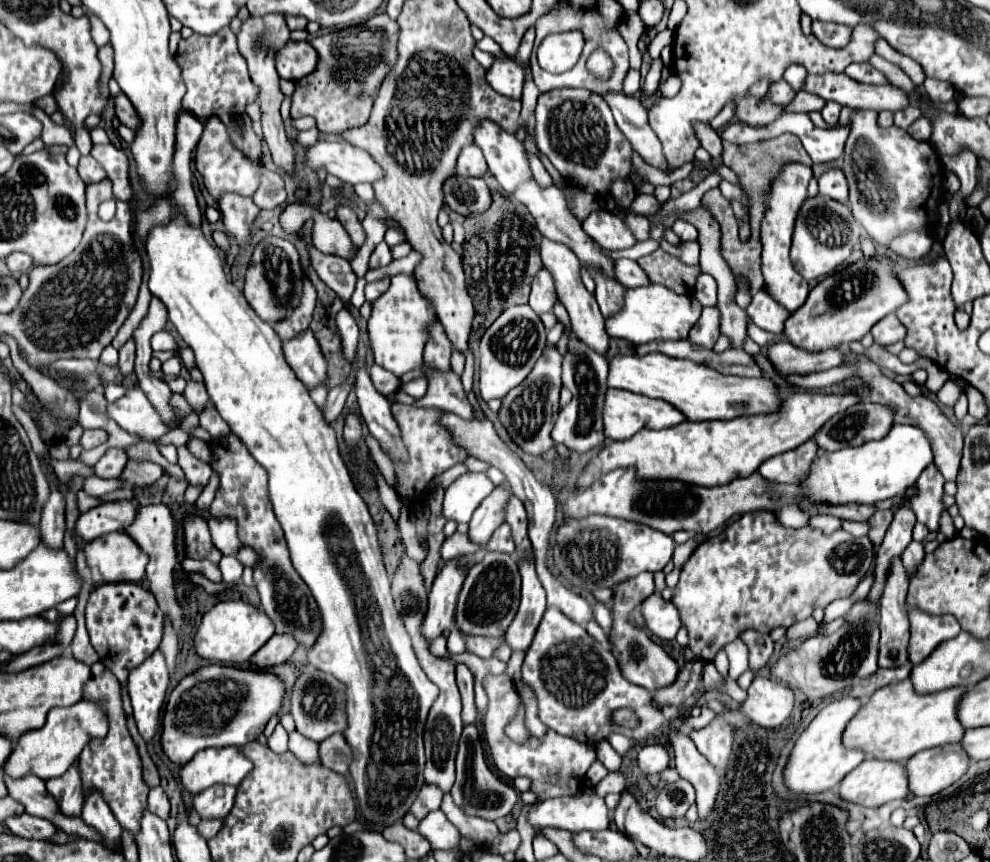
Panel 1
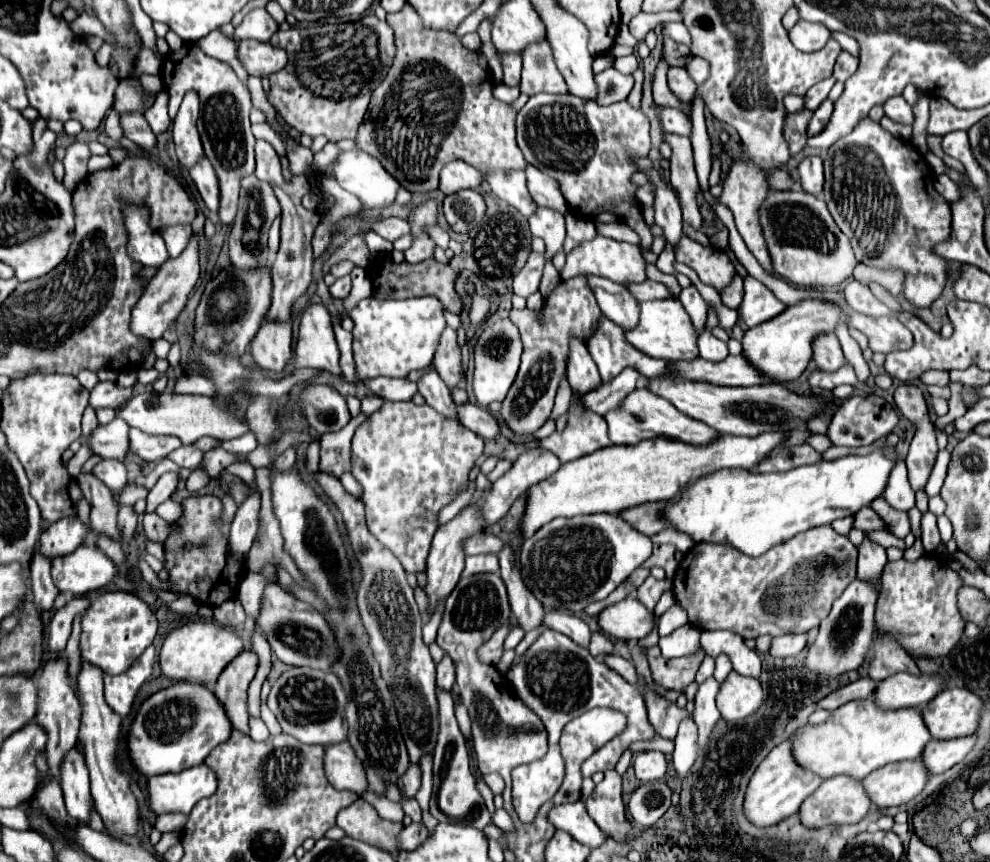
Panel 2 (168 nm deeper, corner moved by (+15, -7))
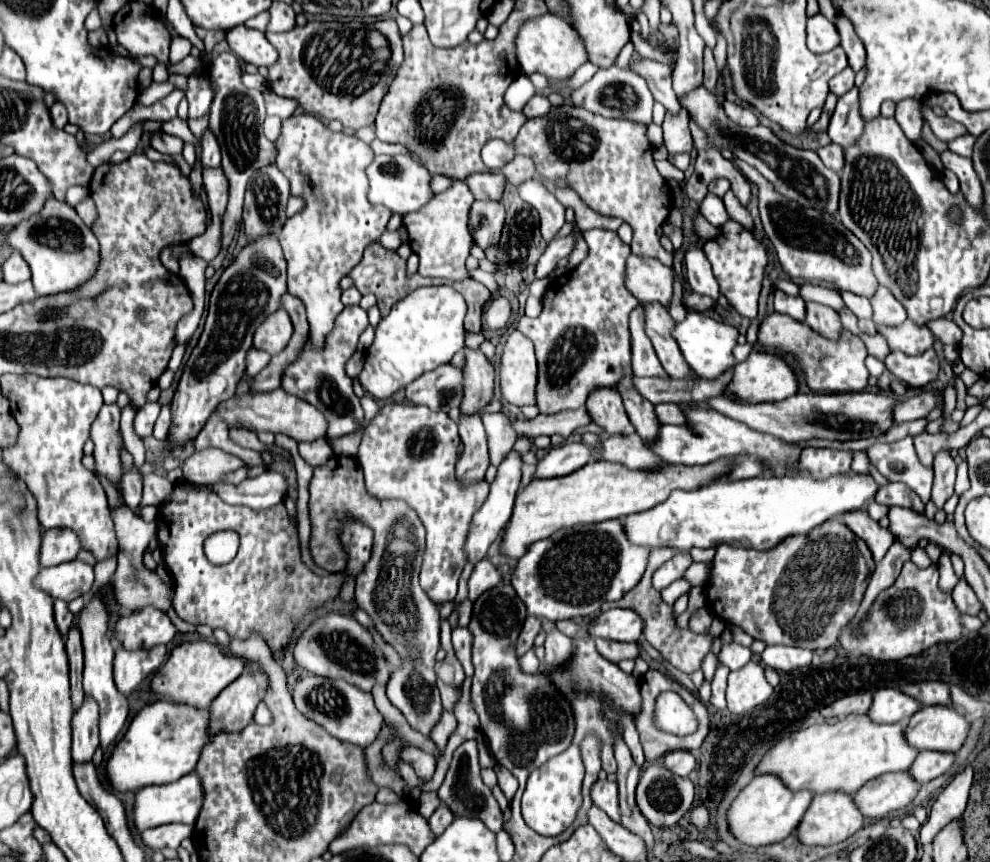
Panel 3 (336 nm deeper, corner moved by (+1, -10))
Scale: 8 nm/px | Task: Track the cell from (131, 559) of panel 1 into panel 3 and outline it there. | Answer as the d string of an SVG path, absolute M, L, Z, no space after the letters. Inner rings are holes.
M72 560L70 564L58 564L54 568L42 568L36 584L44 592L50 592L52 598L70 602L92 592L94 568L82 560Z

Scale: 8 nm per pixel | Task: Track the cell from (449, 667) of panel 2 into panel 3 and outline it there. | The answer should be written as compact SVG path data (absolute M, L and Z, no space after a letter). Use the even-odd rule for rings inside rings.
M456 628L456 630L452 630L452 644L454 644L456 658L460 660L466 676L472 676L474 674L474 666L472 666L472 660L470 660L472 640L470 640L468 628Z

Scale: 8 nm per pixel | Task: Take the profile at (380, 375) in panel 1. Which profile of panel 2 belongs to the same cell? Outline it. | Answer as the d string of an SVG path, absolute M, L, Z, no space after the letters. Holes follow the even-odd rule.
M378 377L378 379L366 381L366 385L374 391L374 395L388 399L388 401L410 401L418 393L416 383L408 381L408 379Z

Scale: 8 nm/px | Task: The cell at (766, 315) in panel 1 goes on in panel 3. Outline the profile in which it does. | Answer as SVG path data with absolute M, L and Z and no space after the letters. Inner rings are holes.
M782 290L774 292L774 310L778 314L786 314L786 316L798 320L798 322L804 322L804 318L806 318L806 306L804 306L802 298L800 296L798 298L788 296Z

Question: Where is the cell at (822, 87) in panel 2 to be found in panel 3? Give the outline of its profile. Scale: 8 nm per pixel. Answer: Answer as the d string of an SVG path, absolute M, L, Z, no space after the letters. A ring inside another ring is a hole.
M846 68L842 74L834 76L834 80L830 80L830 92L836 94L838 98L844 96L852 86L854 86L854 72L850 68Z

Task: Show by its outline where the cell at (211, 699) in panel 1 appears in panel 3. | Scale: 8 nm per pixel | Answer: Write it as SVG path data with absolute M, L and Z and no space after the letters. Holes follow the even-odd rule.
M172 700L148 704L134 716L128 732L116 744L108 760L110 782L118 792L140 790L150 784L176 782L196 768L196 762L200 760L200 754L212 736L210 710L200 710Z

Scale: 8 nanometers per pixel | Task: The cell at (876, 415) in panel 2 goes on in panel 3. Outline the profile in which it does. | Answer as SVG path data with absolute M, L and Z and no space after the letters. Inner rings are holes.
M920 392L912 398L898 400L898 404L894 404L892 408L892 418L896 424L902 424L902 422L926 418L932 408L934 408L934 396L930 396L930 392Z

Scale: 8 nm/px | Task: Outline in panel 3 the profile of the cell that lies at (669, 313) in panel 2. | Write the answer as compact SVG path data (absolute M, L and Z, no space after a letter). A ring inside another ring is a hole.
M688 312L682 322L674 324L672 338L678 342L686 364L698 376L718 376L718 372L726 372L726 368L734 366L732 348L736 346L736 338L738 338L738 330L734 326L716 322L714 318L708 318L700 312Z

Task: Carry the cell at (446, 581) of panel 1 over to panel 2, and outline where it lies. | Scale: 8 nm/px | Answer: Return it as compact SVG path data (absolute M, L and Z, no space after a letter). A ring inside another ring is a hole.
M472 505L464 507L452 521L444 523L438 527L434 541L432 541L432 549L428 555L428 569L426 569L426 577L428 577L428 585L426 585L426 593L430 597L430 607L436 607L436 601L446 599L450 595L450 591L456 587L460 573L464 569L464 541L468 537L472 537L472 533L480 533L480 529L486 529L486 525L480 525L480 521L476 521L476 513L472 513Z

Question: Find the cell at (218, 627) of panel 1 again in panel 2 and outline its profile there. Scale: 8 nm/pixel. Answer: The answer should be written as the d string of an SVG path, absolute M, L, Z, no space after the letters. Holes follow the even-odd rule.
M212 621L186 623L172 631L160 651L160 671L174 681L190 681L200 685L212 685L224 667L242 651L242 637L230 629Z

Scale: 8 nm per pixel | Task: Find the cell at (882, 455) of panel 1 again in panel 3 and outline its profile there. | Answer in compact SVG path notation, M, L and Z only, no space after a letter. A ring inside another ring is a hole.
M796 474L796 476L756 476L746 480L716 480L714 484L696 488L696 490L676 490L670 500L650 508L646 512L626 516L626 534L634 544L650 544L650 548L670 546L680 552L688 552L690 548L716 548L718 544L728 544L734 548L756 548L770 550L776 548L790 536L806 534L814 530L818 524L824 524L842 514L862 510L866 502L870 502L878 484L870 474L836 474L824 480L814 480L812 476Z

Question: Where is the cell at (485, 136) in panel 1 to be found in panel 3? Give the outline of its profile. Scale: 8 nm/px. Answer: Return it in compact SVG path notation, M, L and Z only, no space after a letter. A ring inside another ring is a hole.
M536 178L526 180L518 186L518 194L524 202L528 202L530 206L534 206L540 214L540 230L542 230L542 238L546 242L550 242L556 232L564 226L564 206L556 200L556 196L552 192L548 192L544 188L544 184Z

